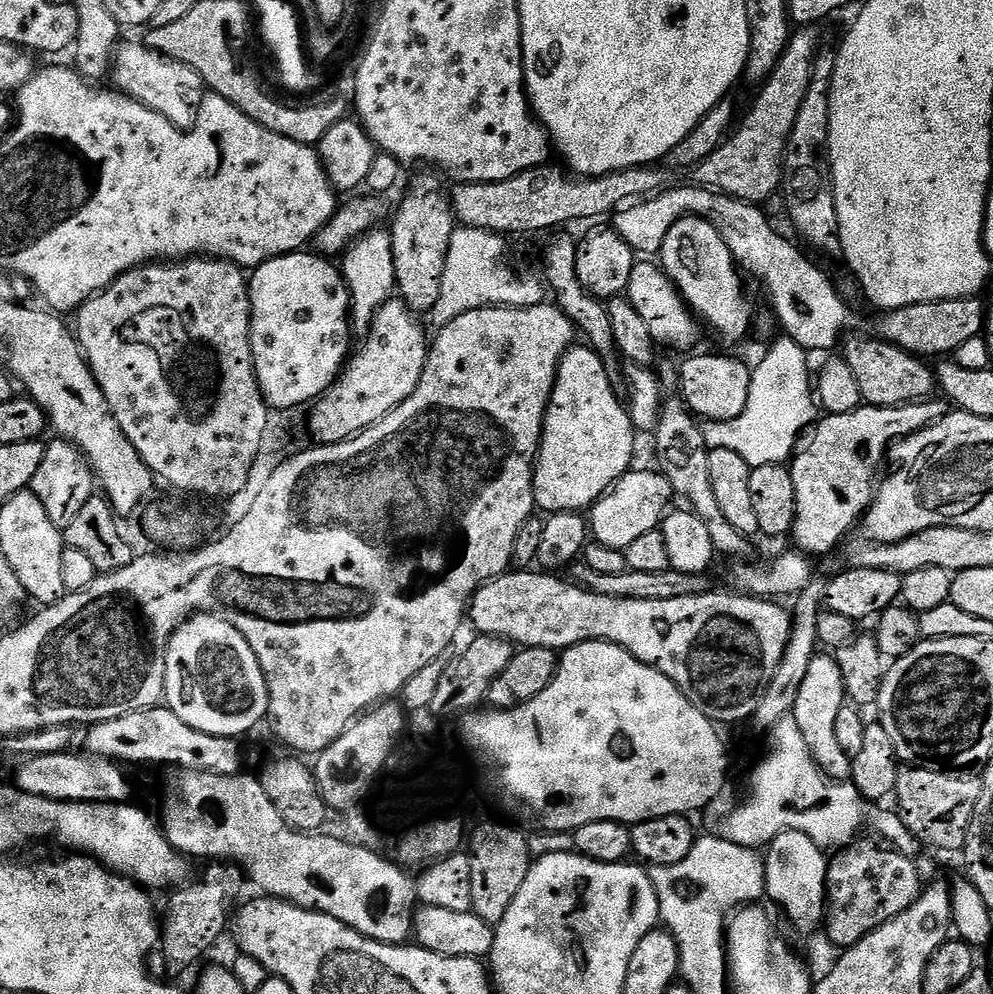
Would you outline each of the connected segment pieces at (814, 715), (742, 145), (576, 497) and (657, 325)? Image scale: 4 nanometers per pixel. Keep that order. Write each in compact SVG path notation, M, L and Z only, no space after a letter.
M818 654L811 660L806 672L805 681L798 692L792 718L798 722L802 736L806 740L807 749L821 772L831 780L849 783L852 778L852 759L845 754L835 737L835 723L839 711L846 706L845 680L842 678L841 667L835 657L830 654Z
M800 26L788 38L788 45L778 58L778 66L768 79L763 81L760 93L748 113L735 125L730 138L710 154L694 169L695 183L725 192L747 204L763 205L772 195L779 193L784 178L784 151L798 119L798 110L802 107L802 98L812 81L812 71L816 53L821 51L820 36L812 26Z
M573 346L569 348L567 354L560 360L560 369L556 372L556 385L552 391L552 400L548 404L548 412L544 415L544 433L540 439L540 454L536 457L536 466L532 474L532 489L534 490L536 506L541 513L544 511L544 514L554 512L583 513L585 510L591 509L592 505L633 467L632 455L636 452L636 439L638 439L636 428L628 417L627 407L620 398L615 396L615 392L610 386L610 380L607 378L606 367L603 366L602 358L591 346L583 347Z
M644 258L634 266L634 270L630 270L626 299L632 303L634 310L638 310L638 315L646 321L650 338L654 338L656 345L664 347L665 344L668 348L677 348L678 351L687 353L692 350L687 348L692 348L699 342L701 321L694 315L692 308L680 295L674 281L669 278L668 273L659 263Z

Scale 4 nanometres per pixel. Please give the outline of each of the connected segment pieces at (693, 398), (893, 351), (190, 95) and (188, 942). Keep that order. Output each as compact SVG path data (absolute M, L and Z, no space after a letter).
M691 356L678 368L678 392L688 411L704 422L738 418L746 410L746 398L750 398L752 368L736 356Z
M852 340L848 349L842 352L848 361L854 378L858 378L858 390L862 390L862 401L873 408L893 408L899 404L923 402L937 391L938 381L935 371L927 368L919 356L902 350L896 344L887 344L885 340Z
M124 42L117 47L112 57L110 78L116 82L115 87L125 96L142 102L142 106L162 114L166 122L185 130L191 128L195 122L196 109L199 108L206 92L204 81L197 72L190 70L190 66L169 56L163 56L143 42Z
M212 862L205 868L208 869L193 884L185 883L171 893L173 896L168 900L168 909L162 912L159 947L162 952L164 948L165 958L176 968L190 967L199 956L206 955L219 942L224 927L227 924L229 927L232 903L239 898L246 885L245 873L235 863Z

